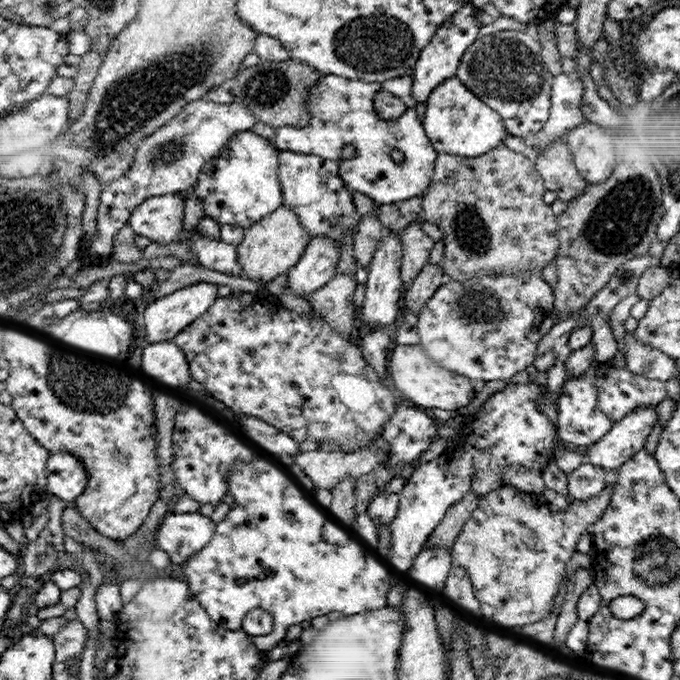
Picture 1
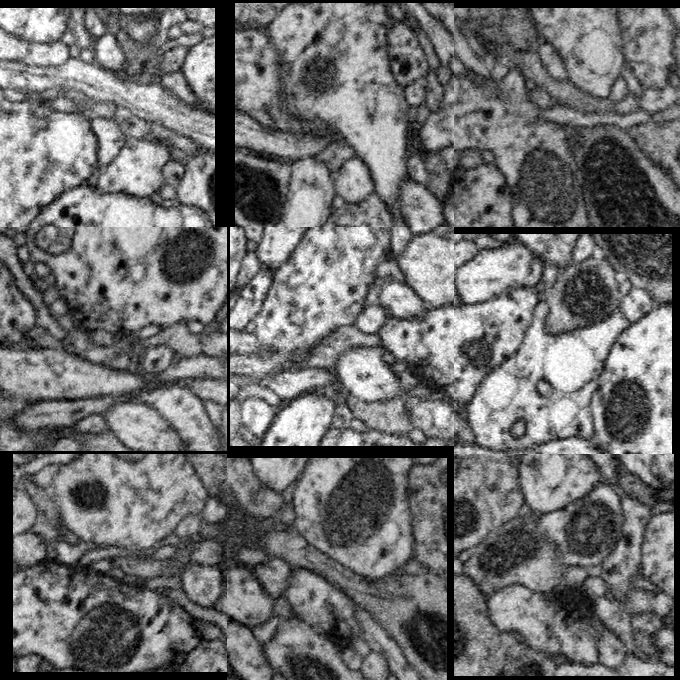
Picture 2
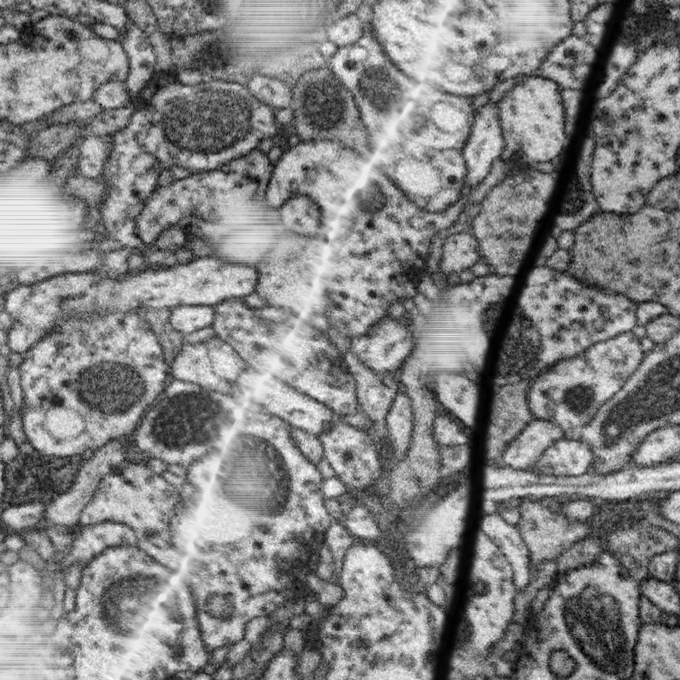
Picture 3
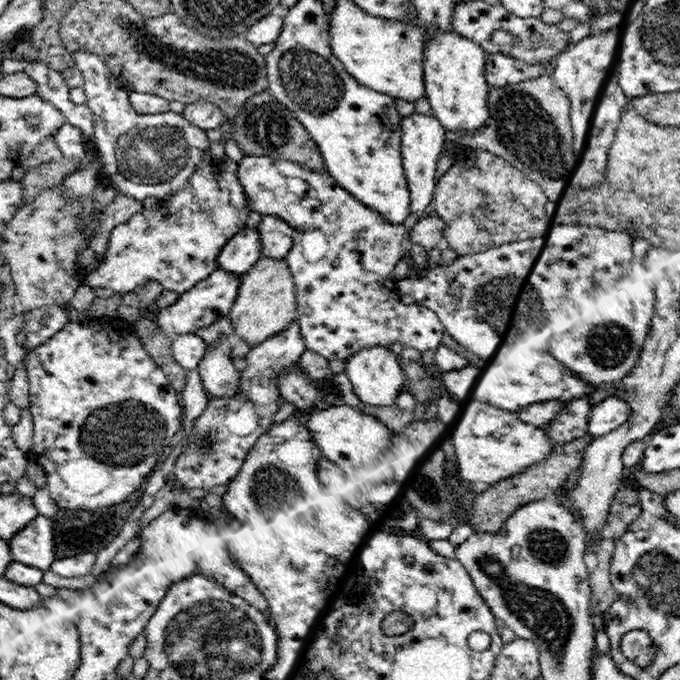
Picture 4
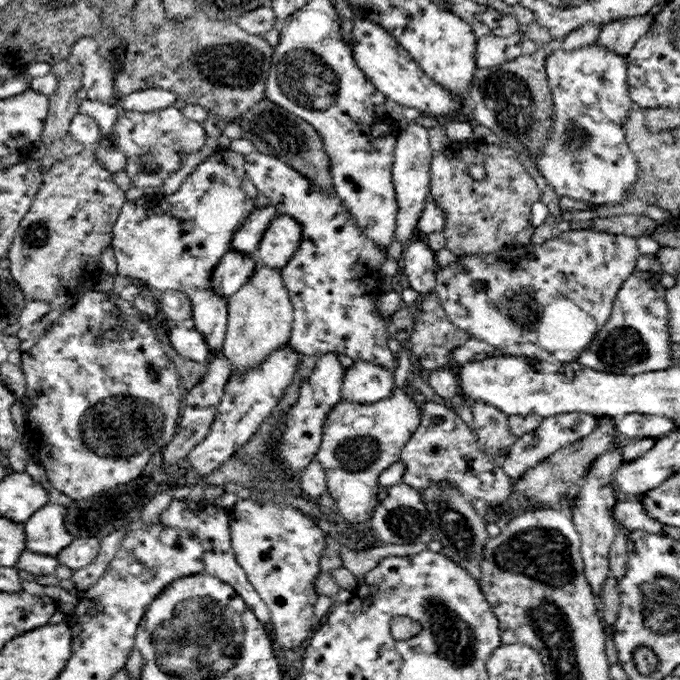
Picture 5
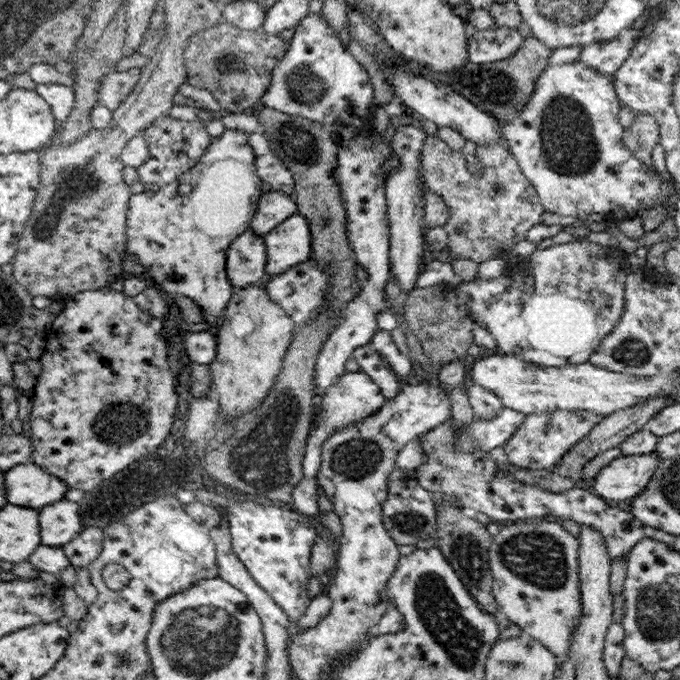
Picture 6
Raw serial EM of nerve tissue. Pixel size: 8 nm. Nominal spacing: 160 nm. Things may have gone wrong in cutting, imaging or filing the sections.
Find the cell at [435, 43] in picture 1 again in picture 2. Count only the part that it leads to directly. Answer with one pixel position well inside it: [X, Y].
[581, 452]

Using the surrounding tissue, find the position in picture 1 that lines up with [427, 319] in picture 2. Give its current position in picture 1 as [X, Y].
[312, 269]

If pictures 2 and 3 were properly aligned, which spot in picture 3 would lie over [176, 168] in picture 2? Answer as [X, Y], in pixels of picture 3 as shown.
[147, 474]

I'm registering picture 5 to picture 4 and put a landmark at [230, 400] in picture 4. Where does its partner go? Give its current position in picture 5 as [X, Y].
[229, 395]

